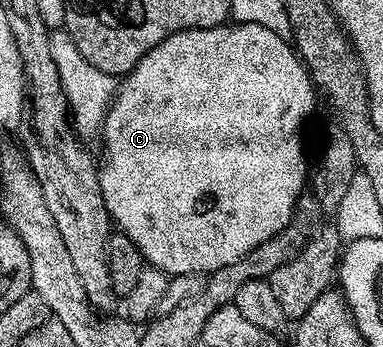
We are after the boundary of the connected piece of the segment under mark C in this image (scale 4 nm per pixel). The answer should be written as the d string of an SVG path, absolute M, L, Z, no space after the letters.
M224 22L216 28L190 28L181 30L165 42L153 46L145 58L135 65L132 72L122 77L111 108L103 120L101 141L103 140L103 161L97 164L99 185L105 206L109 210L114 227L127 235L141 250L144 261L152 268L159 268L168 276L181 274L210 274L245 258L261 242L269 242L291 223L295 209L309 180L309 160L303 153L303 120L311 116L317 101L317 89L307 75L306 67L299 59L294 47L284 37L265 30L256 24L236 24Z

